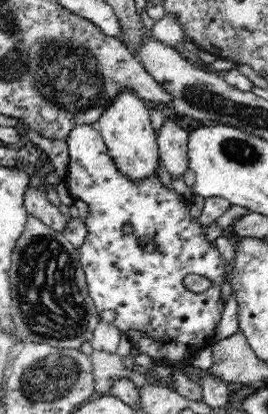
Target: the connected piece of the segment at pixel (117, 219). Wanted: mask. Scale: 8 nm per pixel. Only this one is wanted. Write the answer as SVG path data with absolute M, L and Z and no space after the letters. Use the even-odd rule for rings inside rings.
M87 123L77 125L69 131L69 135L65 141L69 149L69 163L67 166L67 174L62 180L74 203L81 200L87 204L87 216L85 217L85 221L82 222L85 240L82 245L77 247L77 251L79 251L79 261L85 272L87 291L95 304L95 310L97 310L99 322L102 320L102 313L105 310L111 310L115 312L115 319L111 321L111 324L119 330L121 337L124 336L129 340L132 349L135 352L148 355L153 361L155 361L155 363L169 365L173 368L192 365L191 359L193 359L193 355L203 347L210 346L214 341L215 330L221 321L221 314L225 309L226 302L225 299L222 299L221 297L221 287L219 286L219 283L221 283L221 280L225 276L225 265L227 264L225 258L223 258L219 250L214 246L214 242L207 240L206 229L203 229L199 219L191 216L192 200L186 199L181 194L175 192L172 185L165 186L157 174L147 176L145 179L137 179L137 181L129 179L127 176L121 174L121 172L117 170L116 163L113 161L112 155L107 149L101 132L95 127ZM189 273L197 273L197 275L201 275L201 277L206 277L206 279L209 279L212 284L208 285L201 293L191 292L183 284L183 279L185 279Z

